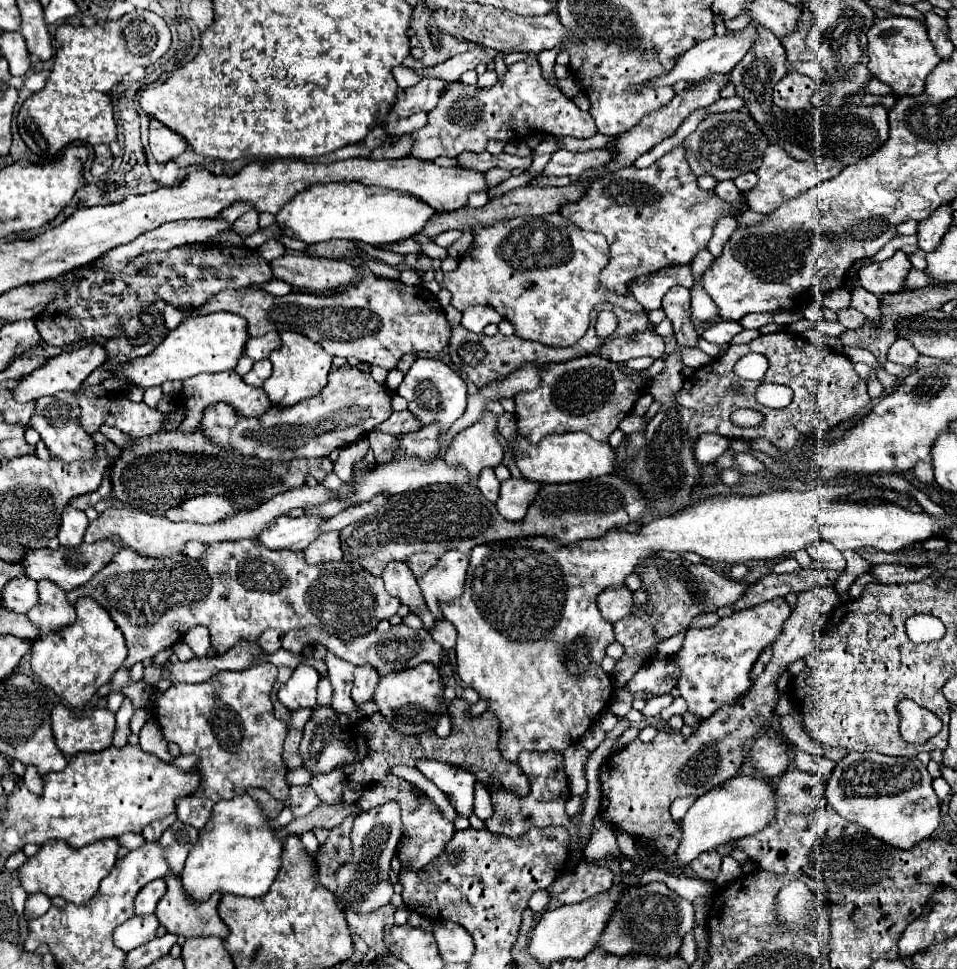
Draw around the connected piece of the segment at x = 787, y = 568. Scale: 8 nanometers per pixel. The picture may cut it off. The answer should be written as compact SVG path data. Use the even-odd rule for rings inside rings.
M789 556L789 558L781 560L781 562L777 562L771 570L773 570L775 574L799 574L801 566L799 566L799 562L797 562L793 556Z

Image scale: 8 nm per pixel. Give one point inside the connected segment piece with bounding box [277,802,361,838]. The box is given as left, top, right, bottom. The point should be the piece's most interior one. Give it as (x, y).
(325, 816)

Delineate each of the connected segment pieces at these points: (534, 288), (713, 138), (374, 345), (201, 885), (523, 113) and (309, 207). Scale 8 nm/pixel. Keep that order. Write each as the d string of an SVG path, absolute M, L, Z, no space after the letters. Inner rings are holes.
M557 212L511 218L475 230L473 244L459 260L457 270L445 272L443 286L451 292L451 304L459 312L469 306L489 306L513 324L515 336L567 348L583 338L589 328L589 314L599 302L617 304L631 313L644 311L631 294L613 294L601 286L599 274L607 262L607 240L577 228Z
M731 110L713 114L703 120L697 130L683 140L683 146L687 152L687 162L695 176L709 174L717 180L733 180L735 176L743 172L755 172L761 166L761 158L769 142L747 110Z
M365 272L363 278L349 286L347 290L333 294L333 296L313 296L313 294L297 294L289 292L287 296L271 296L259 288L241 288L241 290L223 290L217 296L209 298L207 304L201 308L187 308L189 314L211 314L211 312L235 312L247 320L247 334L249 336L263 336L271 330L295 330L309 336L313 342L321 344L329 354L343 356L343 358L357 358L361 362L381 366L385 370L393 370L399 358L407 352L433 352L439 354L451 336L451 328L445 320L443 308L439 306L437 298L425 286L405 286L399 280L383 280L371 272Z
M249 794L215 804L209 822L199 830L199 840L191 848L181 880L187 894L203 902L213 892L259 898L267 894L281 866L283 841L269 826L269 818Z
M527 56L523 62L509 66L503 80L491 88L479 90L475 86L451 82L447 92L439 98L439 104L429 112L429 124L413 132L415 144L411 154L421 160L435 160L437 156L455 158L461 152L483 152L491 138L507 142L539 132L591 138L597 134L597 128L588 111L580 110L571 98L561 94L559 88L543 78L537 58Z
M327 182L311 184L303 192L297 192L279 210L277 226L285 236L297 238L305 244L343 238L377 246L415 236L433 214L435 210L429 204L407 192L357 182Z

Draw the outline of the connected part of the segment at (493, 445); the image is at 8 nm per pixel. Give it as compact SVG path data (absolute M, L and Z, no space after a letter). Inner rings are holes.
M485 412L481 422L475 422L453 438L443 460L449 466L463 468L471 480L477 480L483 468L497 468L503 460L503 446L493 436L495 428L497 416L493 412Z

